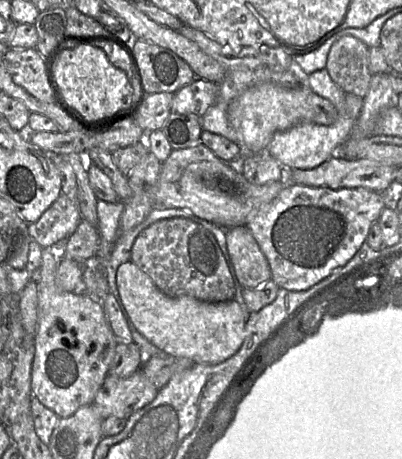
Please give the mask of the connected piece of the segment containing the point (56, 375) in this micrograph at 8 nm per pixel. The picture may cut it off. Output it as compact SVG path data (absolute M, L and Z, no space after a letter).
M45 247L42 248L41 265L37 272L32 272L36 276L38 285L38 330L34 340L34 357L31 367L31 391L34 397L36 397L44 406L51 409L60 418L66 418L75 413L80 407L88 404L92 404L95 396L102 386L106 375L109 373L109 367L115 355L116 346L118 344L112 329L108 323L106 314L104 312L101 300L96 296L89 296L86 294L77 294L74 292L68 292L60 290L55 284L56 270L62 261L59 255L57 255L57 247Z

